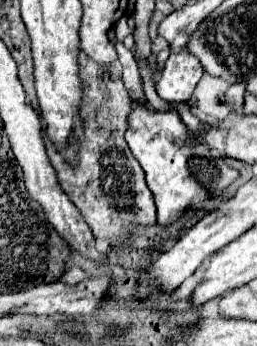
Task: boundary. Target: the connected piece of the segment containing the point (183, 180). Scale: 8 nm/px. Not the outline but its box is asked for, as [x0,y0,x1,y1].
[125,101,239,225]

